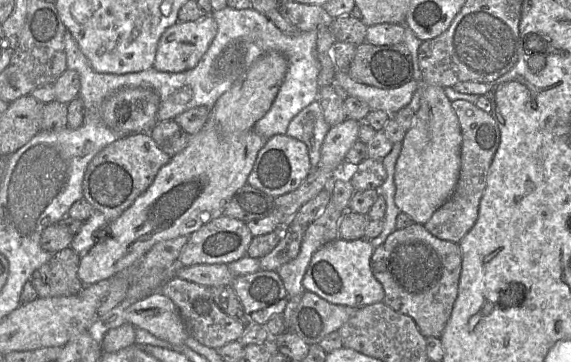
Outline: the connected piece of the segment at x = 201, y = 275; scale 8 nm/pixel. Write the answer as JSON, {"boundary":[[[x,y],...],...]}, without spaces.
{"boundary":[[[226,264],[181,266],[175,271],[175,277],[208,287],[232,285],[236,278]]]}

